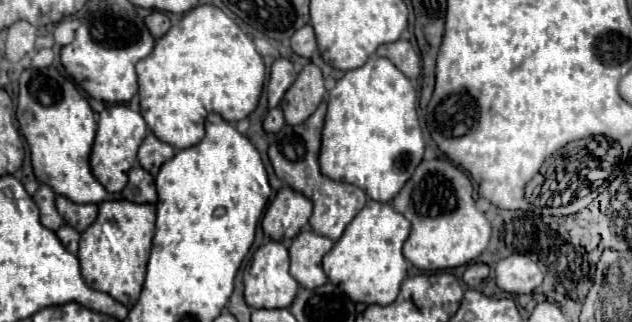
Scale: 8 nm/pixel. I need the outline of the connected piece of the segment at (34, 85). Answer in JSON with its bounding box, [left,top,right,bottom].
[17,68,111,204]

